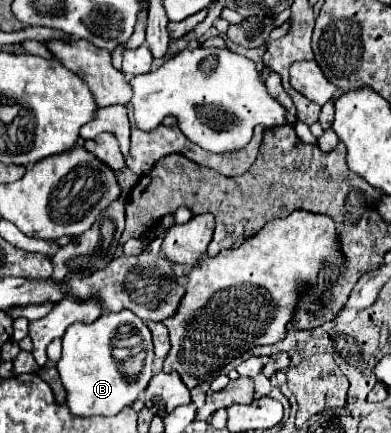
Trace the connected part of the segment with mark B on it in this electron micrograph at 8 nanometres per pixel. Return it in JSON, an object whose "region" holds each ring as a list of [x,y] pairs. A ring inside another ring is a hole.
{"region":[[[131,311],[119,313],[103,313],[93,323],[73,323],[67,333],[63,335],[63,355],[57,363],[63,387],[67,389],[67,405],[73,415],[79,417],[93,417],[93,415],[117,415],[123,407],[131,405],[139,393],[147,387],[149,379],[153,377],[154,347],[152,334],[146,324],[135,317]],[[121,325],[131,325],[143,339],[143,369],[135,379],[127,379],[113,357],[113,335]]]}

